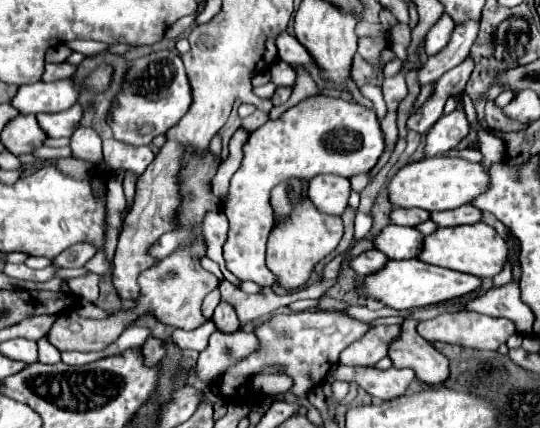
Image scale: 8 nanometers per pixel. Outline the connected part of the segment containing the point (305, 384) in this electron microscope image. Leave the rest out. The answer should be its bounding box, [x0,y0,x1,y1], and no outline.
[216,311,368,399]

